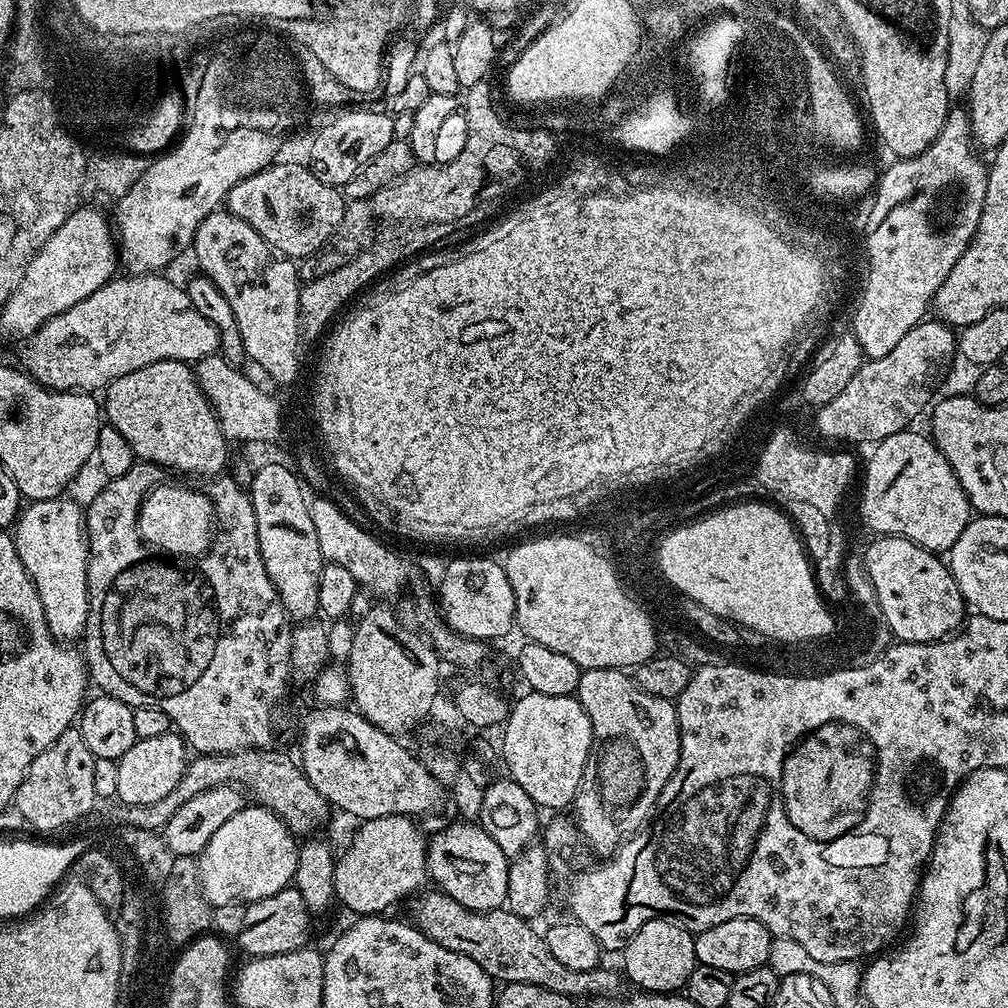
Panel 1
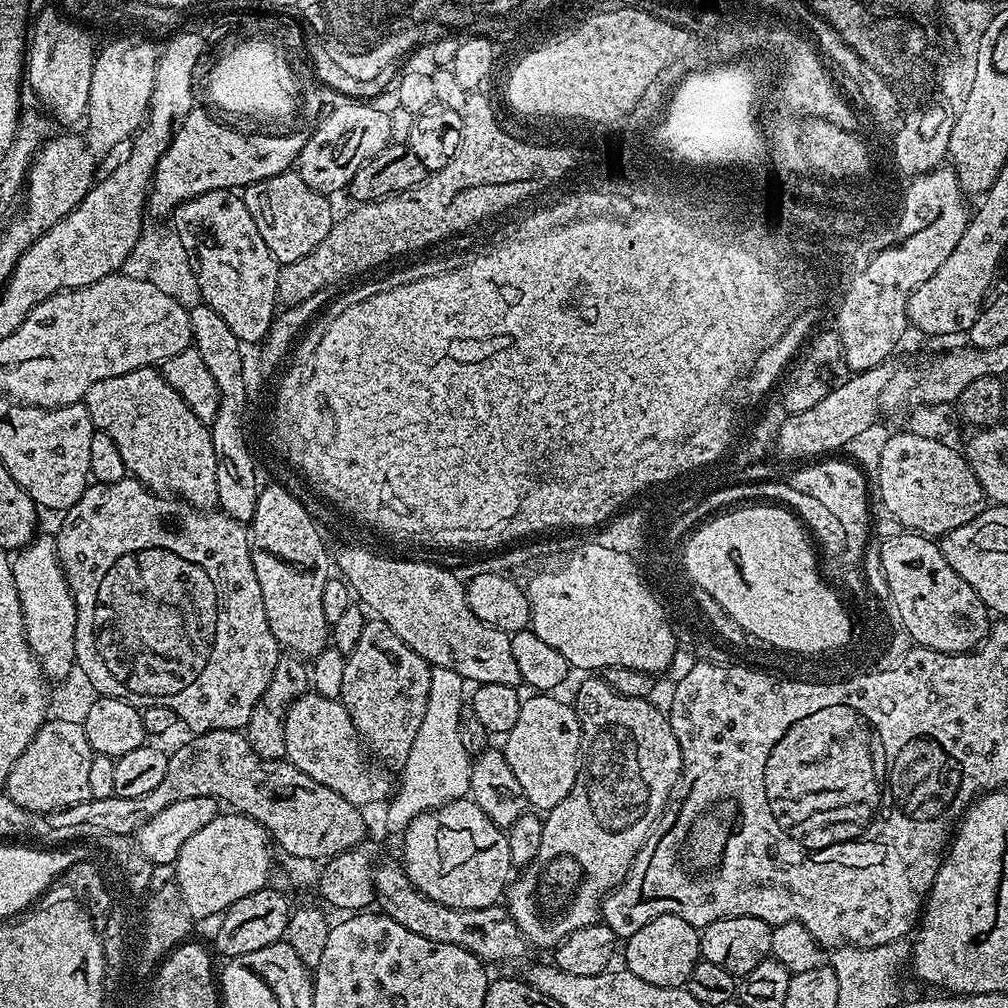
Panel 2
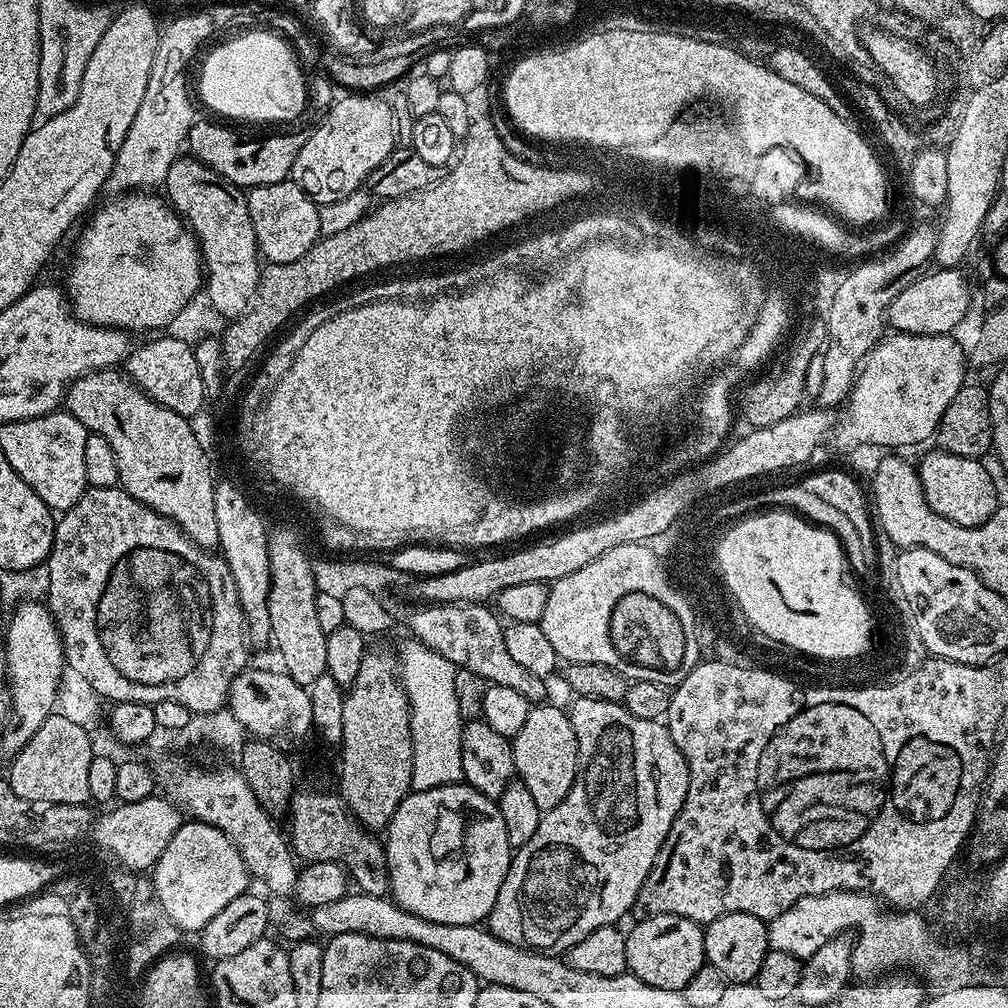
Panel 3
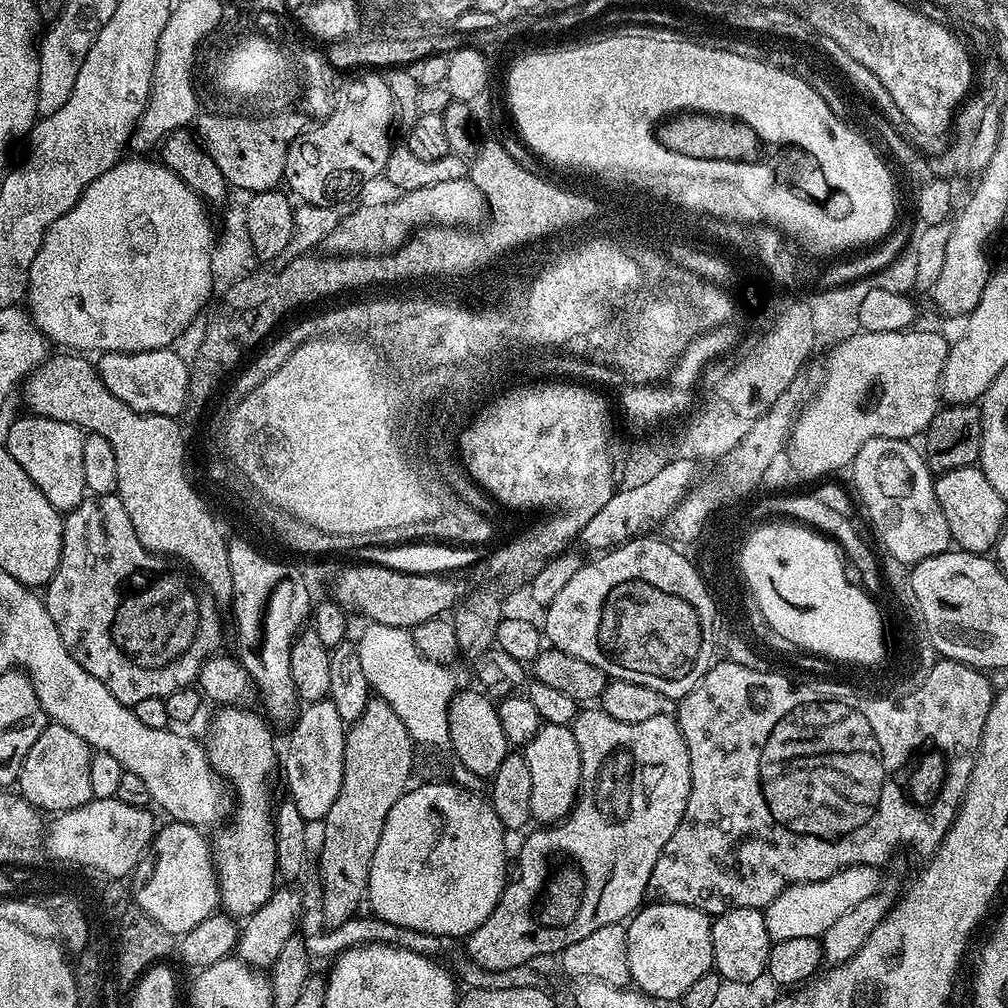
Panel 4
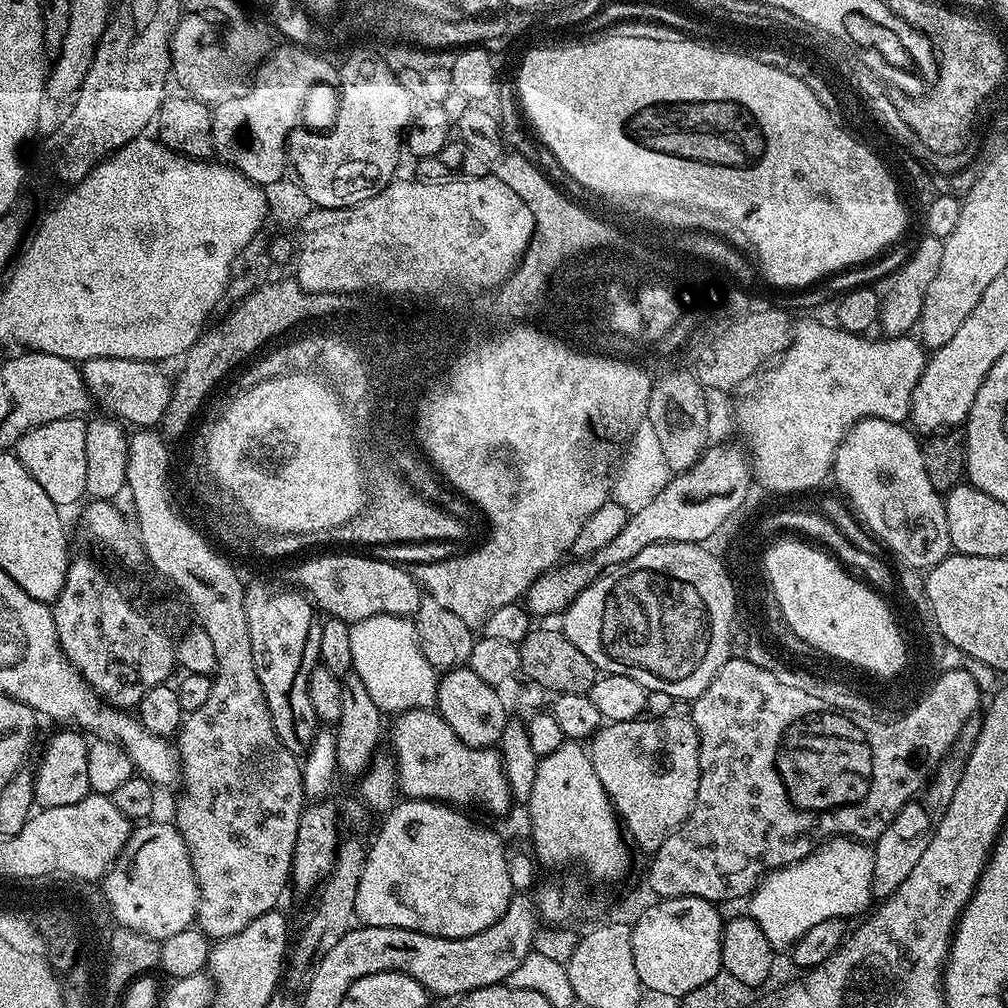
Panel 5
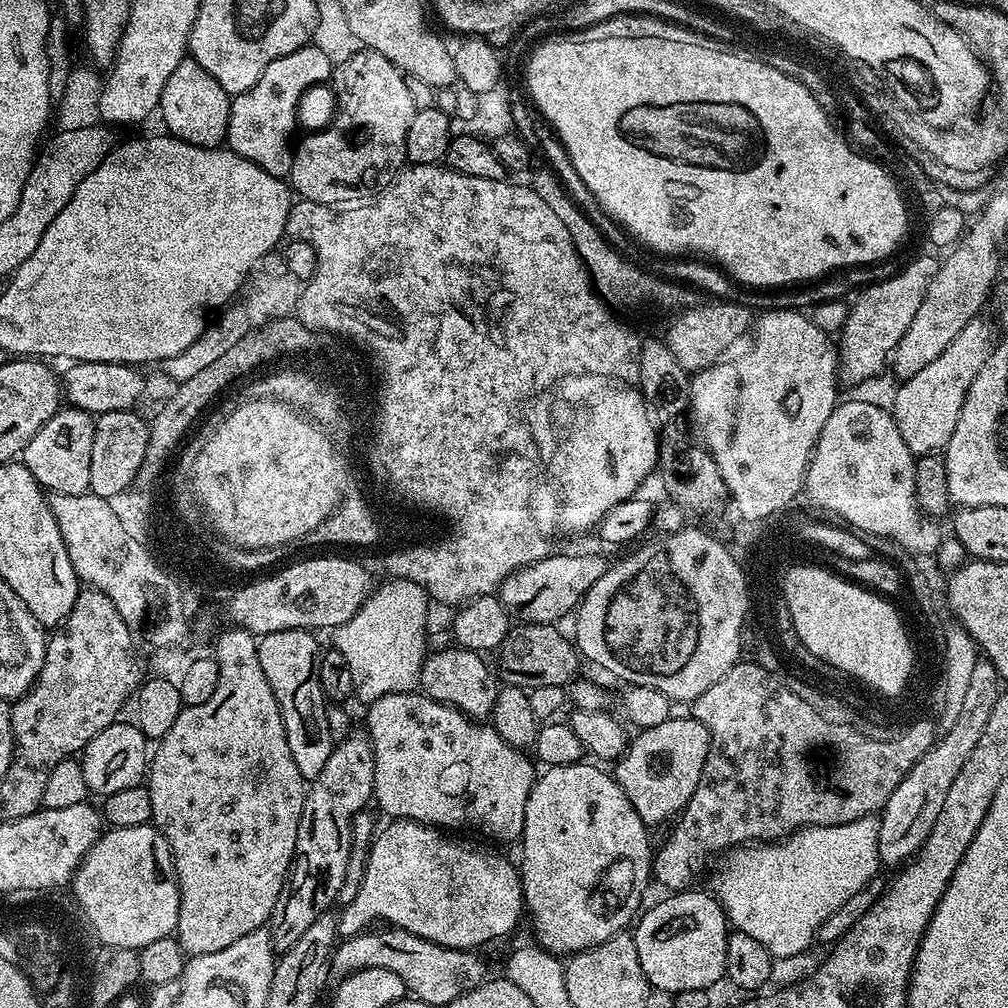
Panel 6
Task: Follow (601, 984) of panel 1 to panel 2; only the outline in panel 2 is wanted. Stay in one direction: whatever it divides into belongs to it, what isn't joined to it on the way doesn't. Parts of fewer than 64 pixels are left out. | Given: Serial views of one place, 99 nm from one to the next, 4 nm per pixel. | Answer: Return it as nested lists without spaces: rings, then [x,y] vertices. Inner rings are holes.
[[[399,859],[384,860],[378,864],[372,874],[372,887],[378,904],[380,900],[379,911],[385,916],[394,918],[398,926],[406,926],[406,930],[422,934],[422,938],[462,946],[485,962],[516,960],[524,951],[529,951],[530,945],[524,939],[507,907],[491,904],[485,908],[466,910],[442,906],[440,902],[426,898],[426,894],[422,894],[413,886],[410,878],[404,873],[404,865]]]

